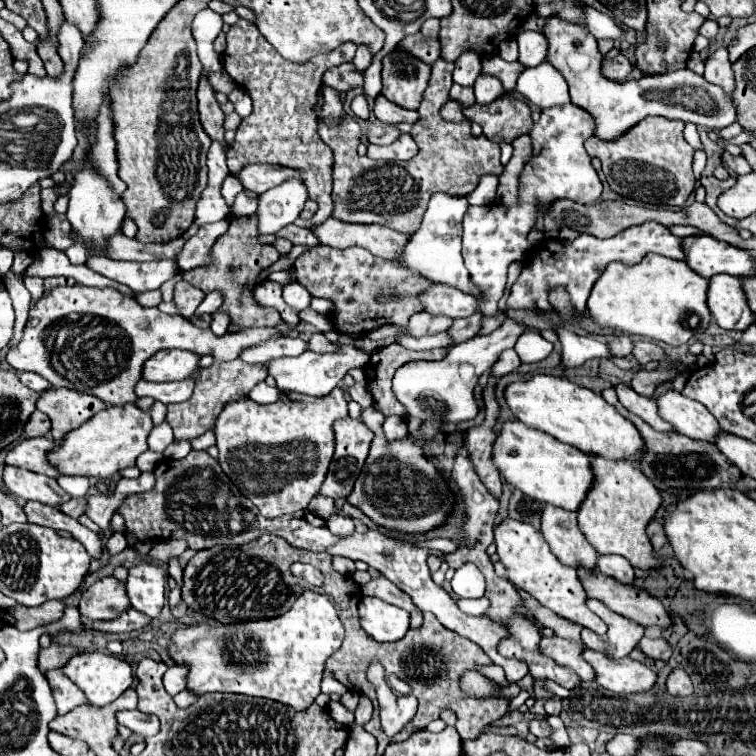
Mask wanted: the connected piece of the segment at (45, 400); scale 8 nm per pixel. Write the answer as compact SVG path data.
M51 386L47 394L39 394L37 402L37 410L45 412L53 422L51 434L55 440L61 440L69 430L77 428L81 422L89 420L103 408L105 402L99 402L95 396L55 386Z

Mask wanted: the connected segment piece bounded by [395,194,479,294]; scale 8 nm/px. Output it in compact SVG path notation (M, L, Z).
M433 194L429 200L429 208L423 216L421 228L409 236L403 252L395 258L397 266L413 270L431 282L445 282L449 286L461 288L471 294L479 294L479 290L471 284L469 272L461 258L461 234L463 234L463 216L471 204L465 196L451 196L451 194Z

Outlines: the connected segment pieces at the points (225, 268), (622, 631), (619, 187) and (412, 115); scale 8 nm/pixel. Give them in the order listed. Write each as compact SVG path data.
M255 216L245 222L245 224L237 224L231 222L229 230L217 238L217 242L211 246L211 264L209 266L197 266L193 270L179 270L179 276L193 284L195 288L201 288L205 294L209 292L221 292L223 294L223 304L219 306L221 312L227 312L231 318L231 326L237 328L251 328L251 326L279 326L281 314L269 314L269 310L265 308L265 314L255 314L253 310L257 310L257 306L249 306L245 304L245 294L247 290L255 284L257 276L261 270L269 268L271 264L275 264L279 260L279 252L272 244L259 244L257 242L257 222Z
M587 598L587 608L591 612L595 612L607 624L607 628L609 628L607 634L603 634L603 636L583 628L581 638L583 638L587 648L603 652L603 654L607 654L611 658L623 658L623 656L627 656L637 646L637 642L643 636L643 626L623 618L621 614L615 614L613 610L609 610L599 600Z
M643 118L639 126L627 130L615 142L601 142L601 138L589 138L585 150L589 156L597 156L603 164L605 178L613 192L635 198L649 204L683 206L689 194L695 190L693 176L693 148L683 138L683 122L669 118Z
M381 94L375 98L373 114L375 114L377 120L381 120L385 124L395 124L395 122L411 122L411 124L415 124L417 118L419 118L419 114L415 110L407 110L407 108L395 106L387 98L383 98Z

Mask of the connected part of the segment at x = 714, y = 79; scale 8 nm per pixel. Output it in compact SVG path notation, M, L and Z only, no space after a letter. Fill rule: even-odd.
M717 48L707 60L705 60L705 78L711 84L717 84L723 88L723 92L731 98L735 90L735 74L729 62L727 48Z

